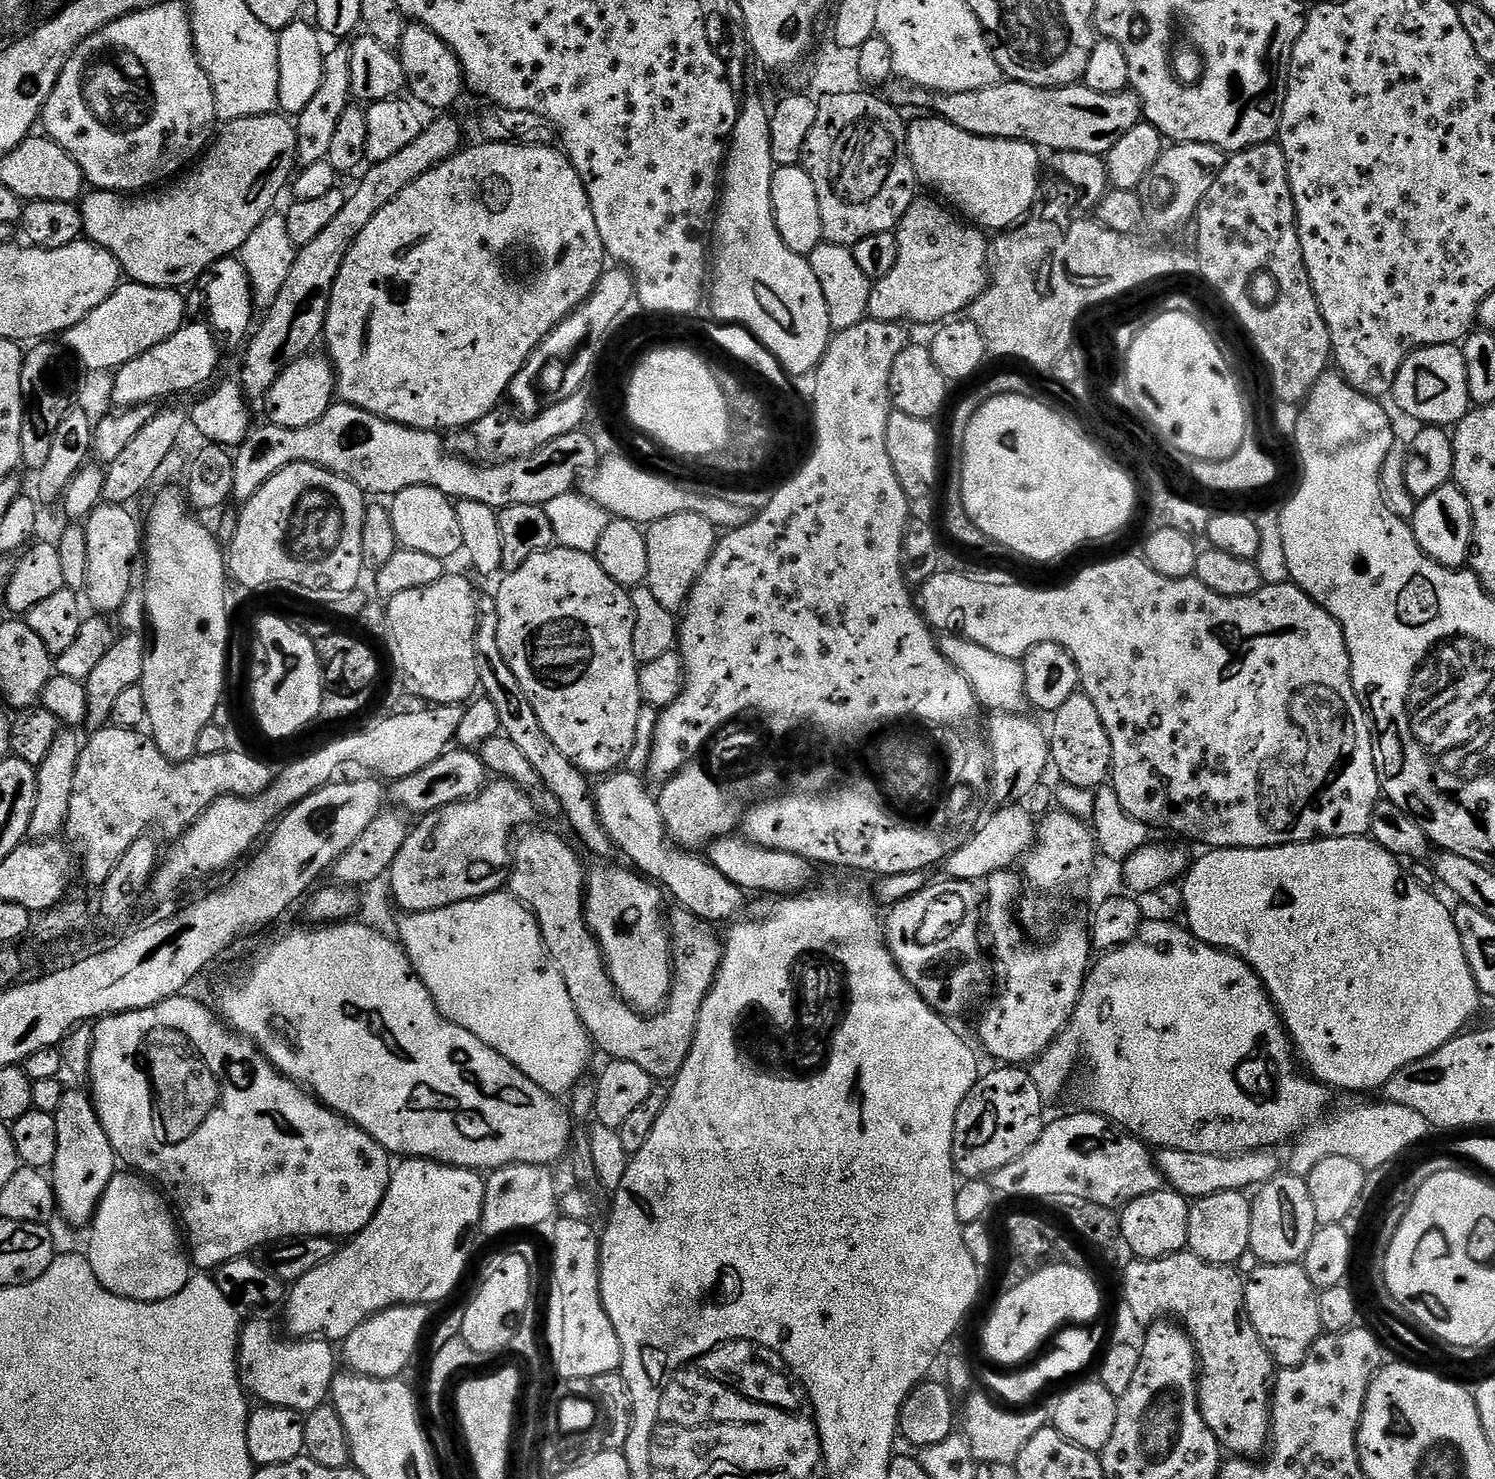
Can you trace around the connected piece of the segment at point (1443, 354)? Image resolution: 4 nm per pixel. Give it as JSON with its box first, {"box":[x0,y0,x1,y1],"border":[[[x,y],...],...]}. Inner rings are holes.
{"box":[1390,344,1470,426],"border":[[[1435,344],[1434,346],[1426,346],[1418,348],[1415,352],[1411,352],[1404,360],[1404,364],[1398,370],[1398,378],[1394,382],[1390,393],[1391,399],[1396,399],[1396,404],[1408,416],[1413,416],[1419,423],[1424,426],[1454,426],[1461,418],[1470,410],[1470,401],[1468,399],[1468,379],[1466,378],[1466,362],[1464,361],[1463,351],[1456,344]]]}

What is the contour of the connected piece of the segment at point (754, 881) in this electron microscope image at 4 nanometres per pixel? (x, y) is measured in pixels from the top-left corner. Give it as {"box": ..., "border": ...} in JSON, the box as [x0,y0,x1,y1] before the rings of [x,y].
{"box":[706,834,817,897],"border":[[[740,834],[730,836],[718,836],[706,849],[706,859],[708,863],[714,865],[721,874],[726,874],[734,886],[743,888],[745,893],[768,892],[764,894],[773,894],[775,897],[790,896],[793,894],[803,894],[813,887],[816,880],[817,865],[811,860],[802,858],[798,854],[790,854],[782,850],[770,850],[769,848],[760,848],[753,844],[751,840]]]}

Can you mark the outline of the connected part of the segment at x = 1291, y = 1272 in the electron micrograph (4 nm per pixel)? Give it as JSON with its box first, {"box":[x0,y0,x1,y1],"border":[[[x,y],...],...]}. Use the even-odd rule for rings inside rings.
{"box":[1244,1264,1322,1370],"border":[[[1266,1264],[1256,1266],[1244,1285],[1244,1308],[1248,1311],[1262,1346],[1272,1355],[1272,1363],[1283,1370],[1298,1366],[1310,1354],[1314,1342],[1322,1335],[1318,1289],[1306,1278],[1300,1264]]]}

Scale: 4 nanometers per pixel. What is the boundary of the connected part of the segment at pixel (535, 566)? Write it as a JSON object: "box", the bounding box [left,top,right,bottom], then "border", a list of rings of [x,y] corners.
{"box":[494,546,642,778],"border":[[[559,546],[550,547],[545,552],[526,558],[526,562],[518,566],[518,570],[507,573],[503,578],[505,580],[501,582],[500,589],[494,592],[498,610],[498,647],[502,649],[502,658],[506,658],[506,666],[514,670],[514,678],[518,678],[522,690],[526,690],[526,698],[530,698],[530,706],[534,706],[534,714],[538,714],[542,730],[546,730],[550,742],[554,742],[554,746],[558,746],[558,750],[562,750],[562,754],[566,754],[566,758],[570,758],[570,762],[574,762],[574,766],[581,768],[589,777],[600,778],[617,771],[625,763],[631,747],[634,746],[642,705],[638,686],[640,670],[634,658],[634,606],[631,591],[614,582],[610,574],[606,574],[593,553]]]}

